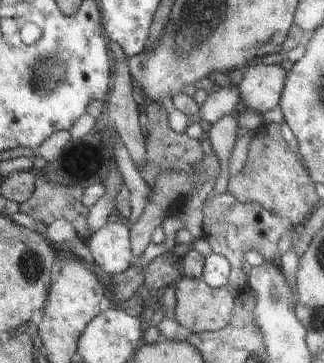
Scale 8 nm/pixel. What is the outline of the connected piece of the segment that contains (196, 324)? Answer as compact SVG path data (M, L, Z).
M181 276L174 289L177 297L175 318L179 325L190 329L190 333L219 331L229 324L229 316L233 312L233 296L229 294L227 287L212 288L202 278Z

